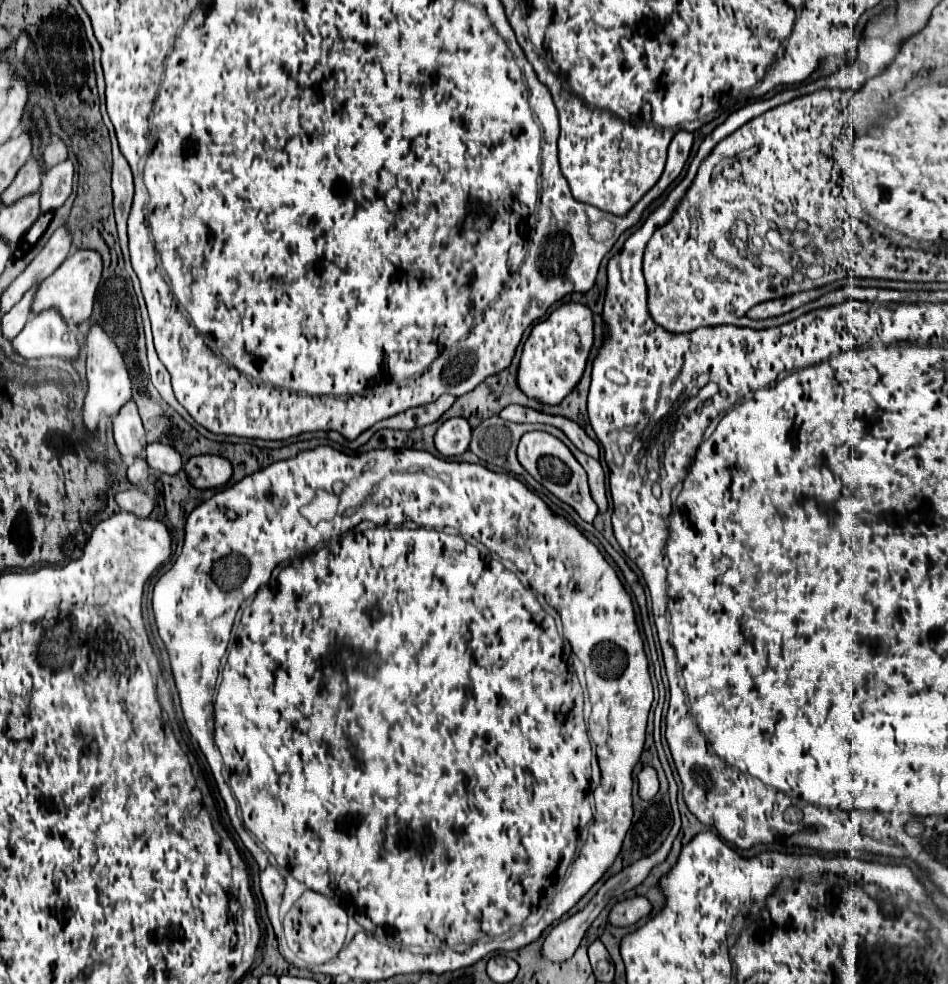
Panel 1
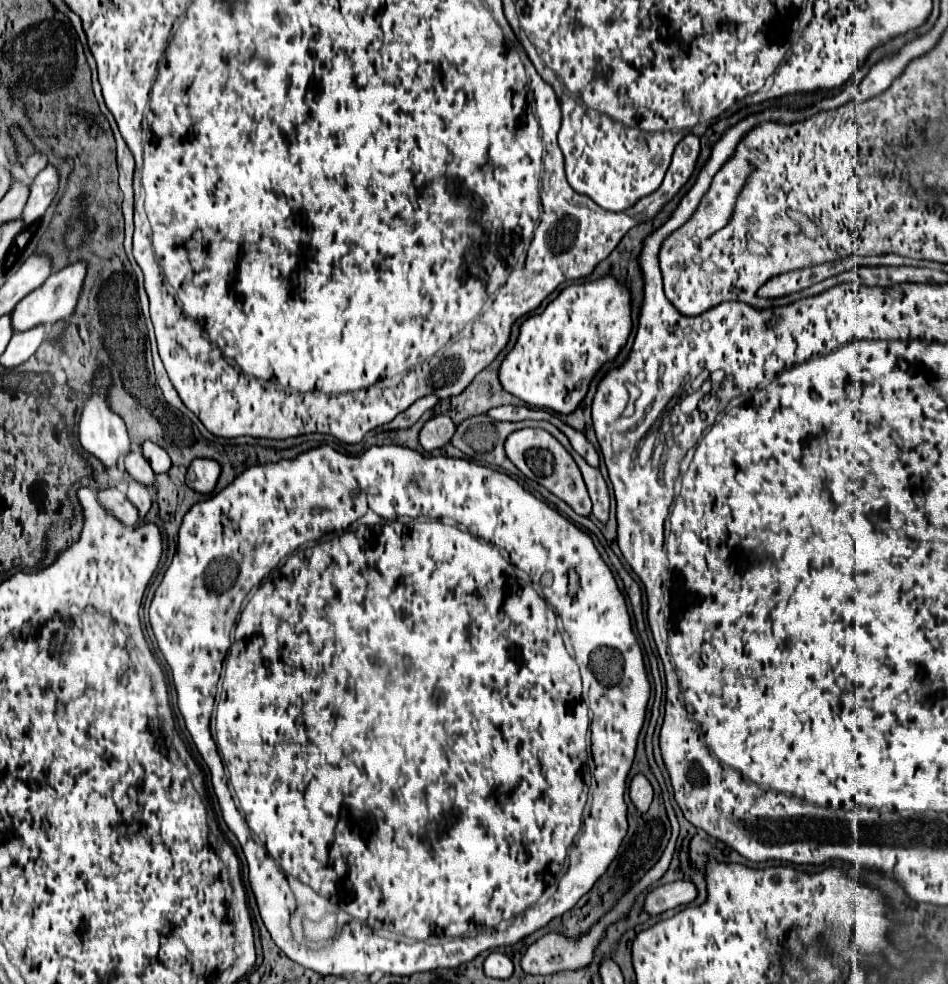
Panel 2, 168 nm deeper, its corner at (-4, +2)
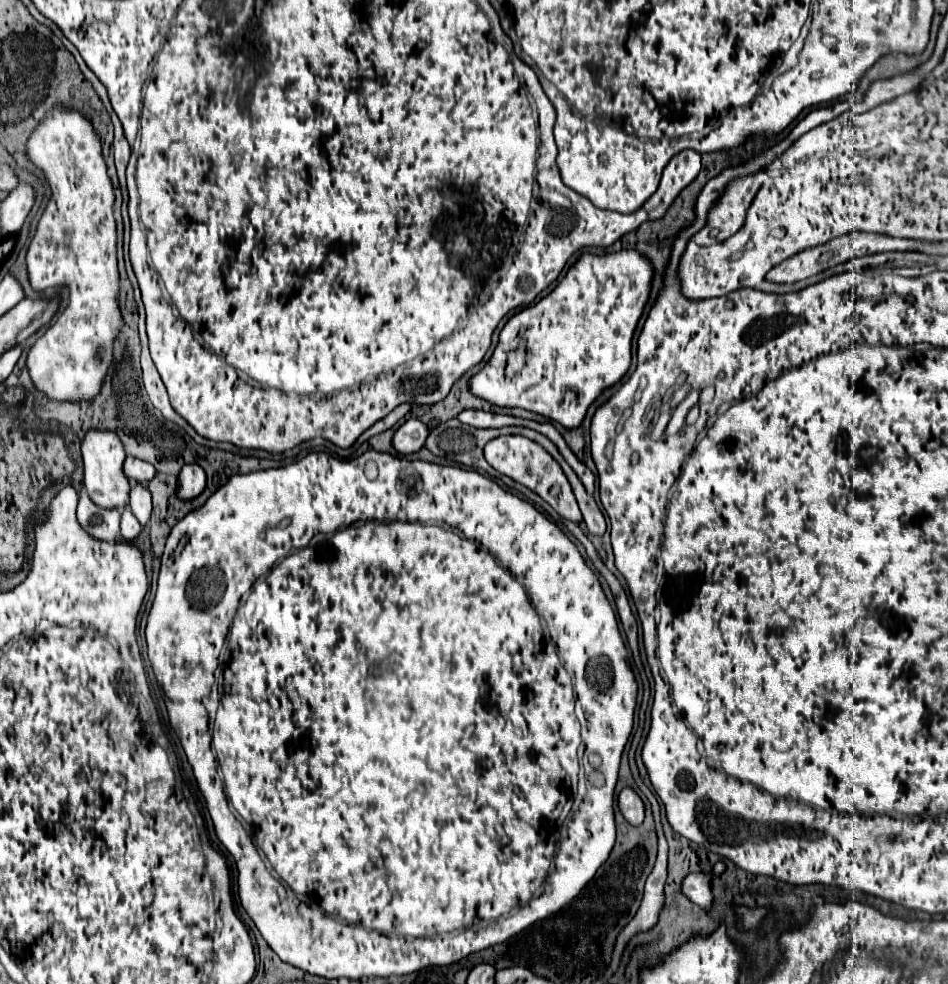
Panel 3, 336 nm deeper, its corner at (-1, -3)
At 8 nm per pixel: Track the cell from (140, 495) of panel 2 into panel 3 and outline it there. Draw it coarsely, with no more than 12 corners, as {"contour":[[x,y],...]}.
{"contour":[[126,507],[122,511],[120,535],[132,541],[140,533],[140,523]]}

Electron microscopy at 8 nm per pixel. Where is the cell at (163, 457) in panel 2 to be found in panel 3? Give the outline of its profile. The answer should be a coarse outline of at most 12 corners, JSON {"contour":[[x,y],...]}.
{"contour":[[126,457],[122,471],[132,483],[146,483],[156,475],[150,463]]}

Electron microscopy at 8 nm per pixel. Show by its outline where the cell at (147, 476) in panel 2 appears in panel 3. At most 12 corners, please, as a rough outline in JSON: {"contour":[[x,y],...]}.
{"contour":[[144,485],[132,487],[130,509],[146,527],[152,511],[152,497]]}

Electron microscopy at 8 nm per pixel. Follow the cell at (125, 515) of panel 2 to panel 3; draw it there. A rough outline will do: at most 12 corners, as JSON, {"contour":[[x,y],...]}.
{"contour":[[82,491],[78,525],[100,541],[120,541],[120,511]]}

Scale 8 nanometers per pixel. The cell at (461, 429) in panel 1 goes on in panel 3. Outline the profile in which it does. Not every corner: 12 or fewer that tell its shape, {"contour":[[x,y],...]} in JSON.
{"contour":[[408,419],[394,433],[392,447],[400,455],[424,447],[428,427]]}

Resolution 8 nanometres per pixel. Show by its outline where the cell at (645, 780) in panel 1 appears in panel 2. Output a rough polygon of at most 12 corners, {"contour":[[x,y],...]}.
{"contour":[[643,774],[631,780],[631,800],[645,812],[653,800],[653,786]]}

